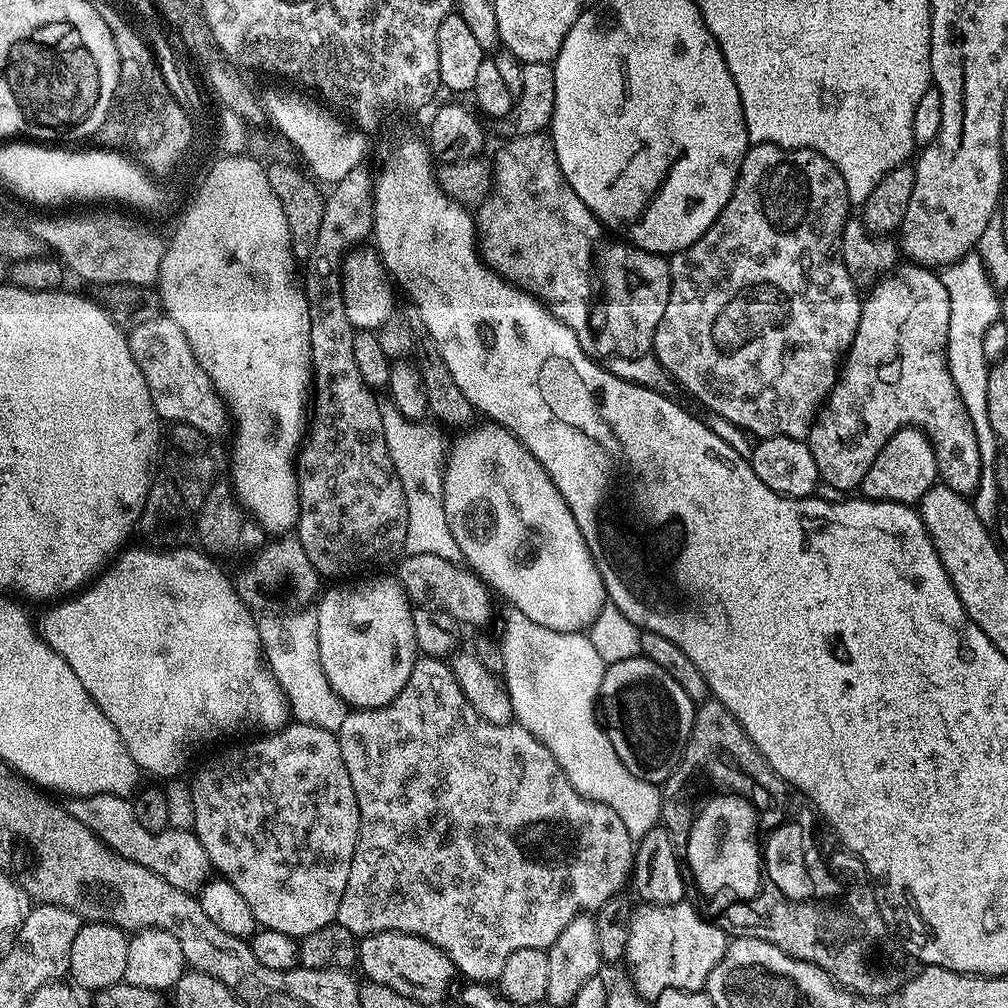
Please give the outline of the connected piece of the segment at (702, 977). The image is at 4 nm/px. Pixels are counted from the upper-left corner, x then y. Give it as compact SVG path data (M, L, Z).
M688 902L644 906L641 907L641 912L639 909L633 915L632 925L628 928L626 965L628 964L629 970L632 971L630 978L641 996L655 998L667 988L683 988L685 992L701 991L707 985L710 970L714 970L714 966L718 966L718 962L724 957L730 936L727 936L718 925L711 924L716 922L705 918L693 905L692 908Z

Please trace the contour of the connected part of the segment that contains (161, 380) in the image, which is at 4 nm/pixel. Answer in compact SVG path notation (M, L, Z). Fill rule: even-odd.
M164 314L129 331L127 338L130 354L134 354L134 362L138 362L138 370L142 370L146 386L150 386L150 402L154 402L157 417L172 424L194 426L194 430L202 430L209 438L222 435L228 418L230 422L230 409L216 392L210 374L206 374L198 358L194 358L194 350L190 350L182 326Z

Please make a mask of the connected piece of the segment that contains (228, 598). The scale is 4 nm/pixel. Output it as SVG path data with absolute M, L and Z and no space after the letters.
M151 546L132 547L125 547L114 562L109 563L83 590L45 607L48 609L45 610L44 617L38 620L38 632L44 643L64 659L70 670L74 670L78 682L86 686L86 694L94 698L98 710L102 710L102 714L106 714L106 718L110 720L110 726L118 730L126 750L130 750L130 758L134 758L141 773L176 778L187 766L188 759L192 756L192 747L199 740L212 740L219 732L244 732L247 728L279 730L285 727L290 720L288 704L275 684L272 673L268 671L268 665L262 659L257 617L241 602L229 576L227 578L223 570L212 561L215 559L207 551L199 547L192 548L193 546L162 549Z

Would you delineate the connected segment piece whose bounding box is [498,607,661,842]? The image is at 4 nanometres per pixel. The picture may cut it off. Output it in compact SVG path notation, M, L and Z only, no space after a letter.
M509 607L507 611L504 616L504 633L498 638L498 645L505 662L502 683L508 689L515 723L534 738L538 738L538 742L542 742L546 750L554 754L554 758L562 766L566 778L570 778L578 794L582 794L587 800L610 806L610 810L614 810L614 814L622 818L622 826L626 826L633 841L639 842L650 829L661 823L661 789L642 778L634 778L634 774L630 774L630 770L622 766L618 754L614 754L614 746L607 731L598 719L598 697L605 662L598 656L598 652L594 650L589 637L583 631L546 630L546 626L530 622L530 618L526 618L526 614L522 614L517 608Z

